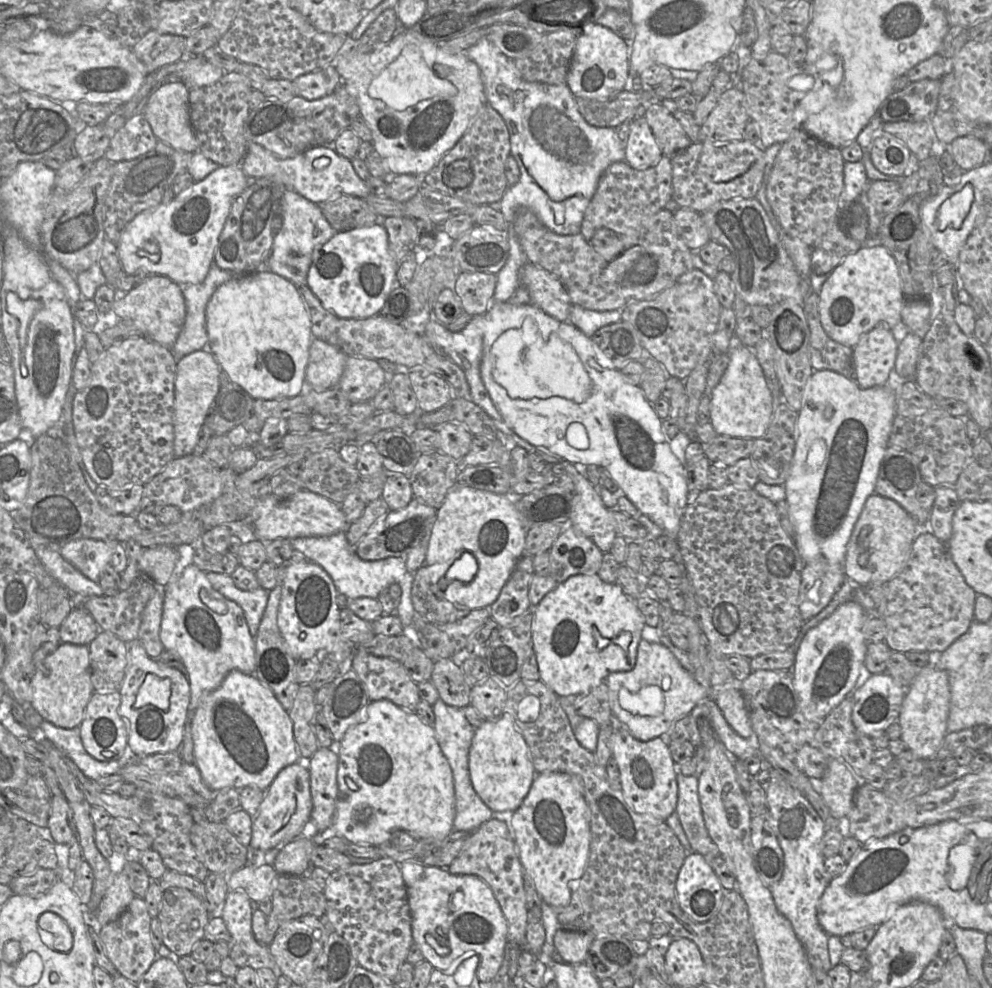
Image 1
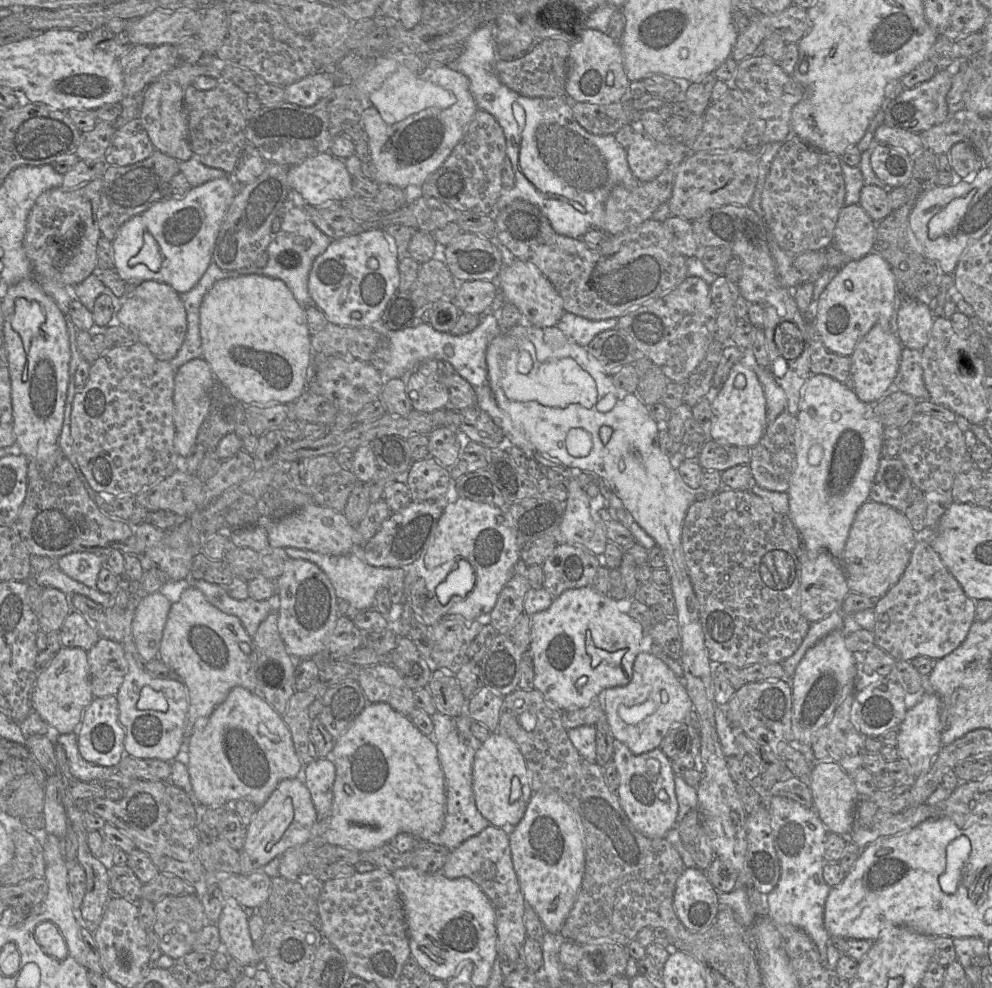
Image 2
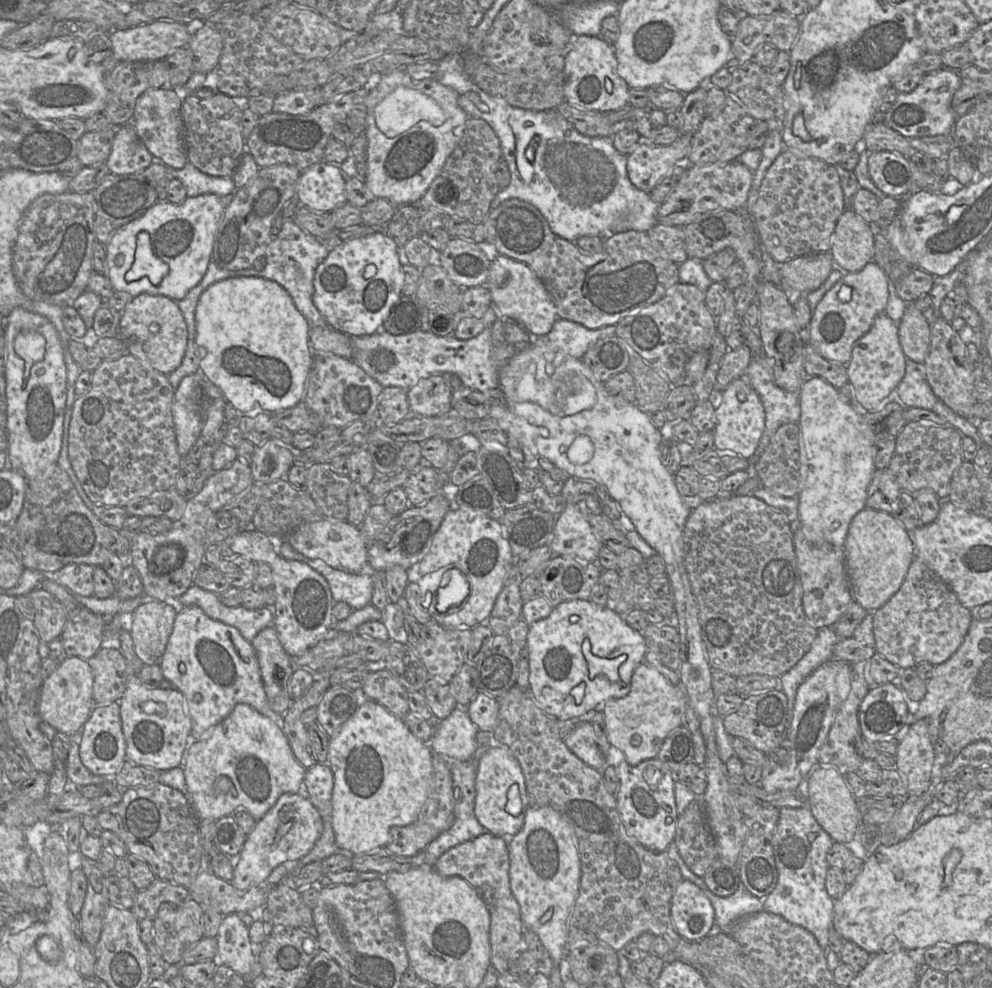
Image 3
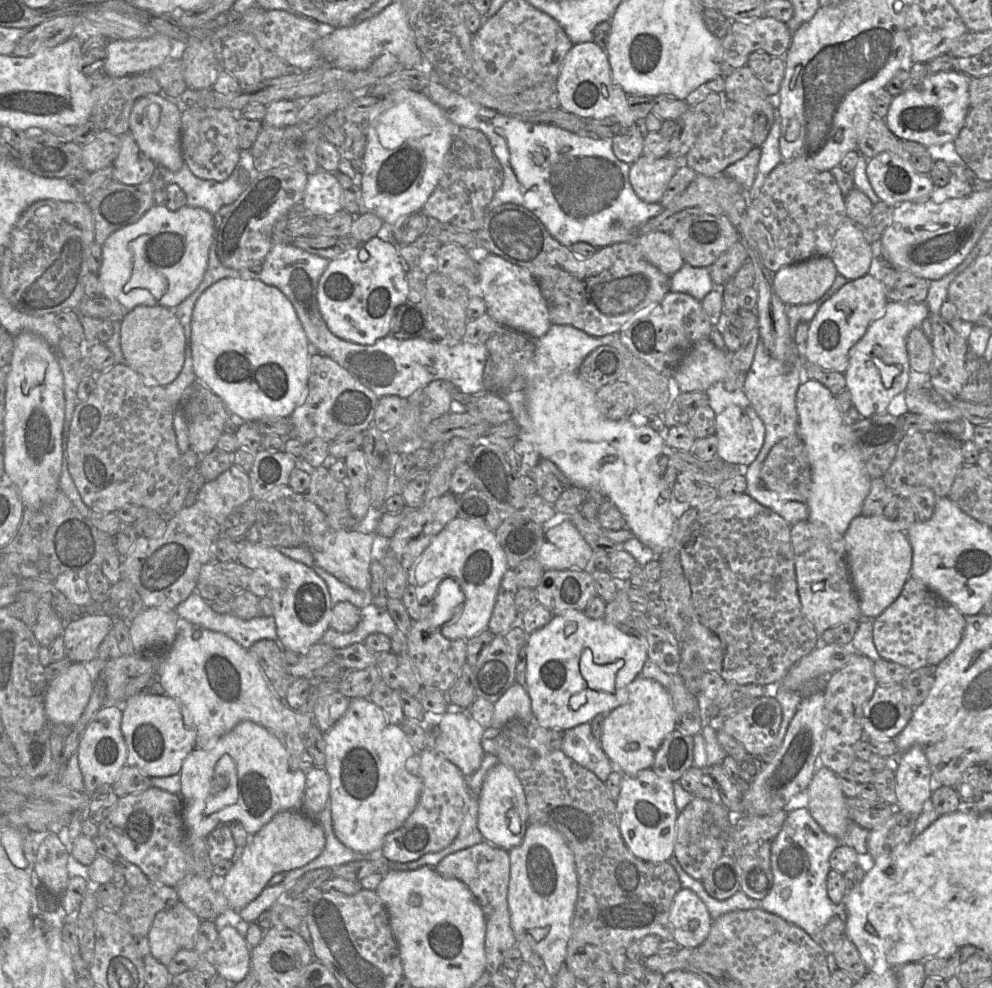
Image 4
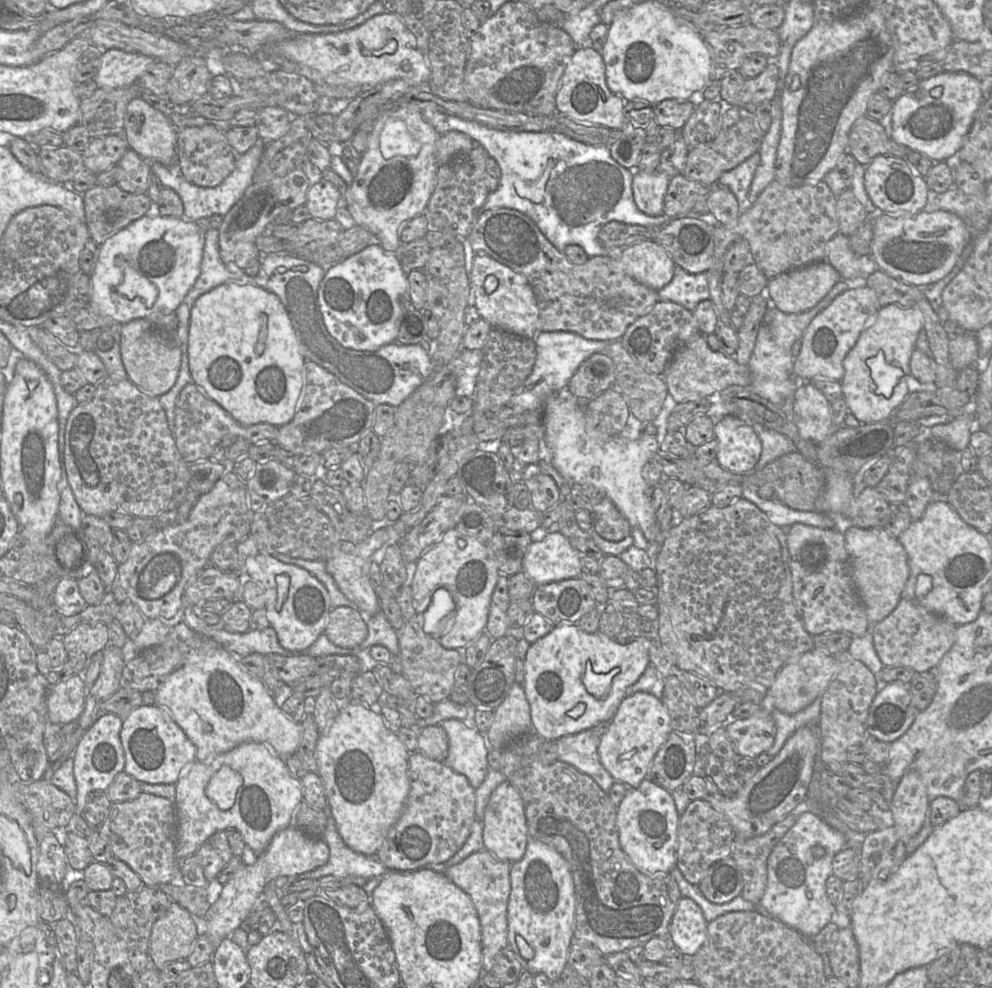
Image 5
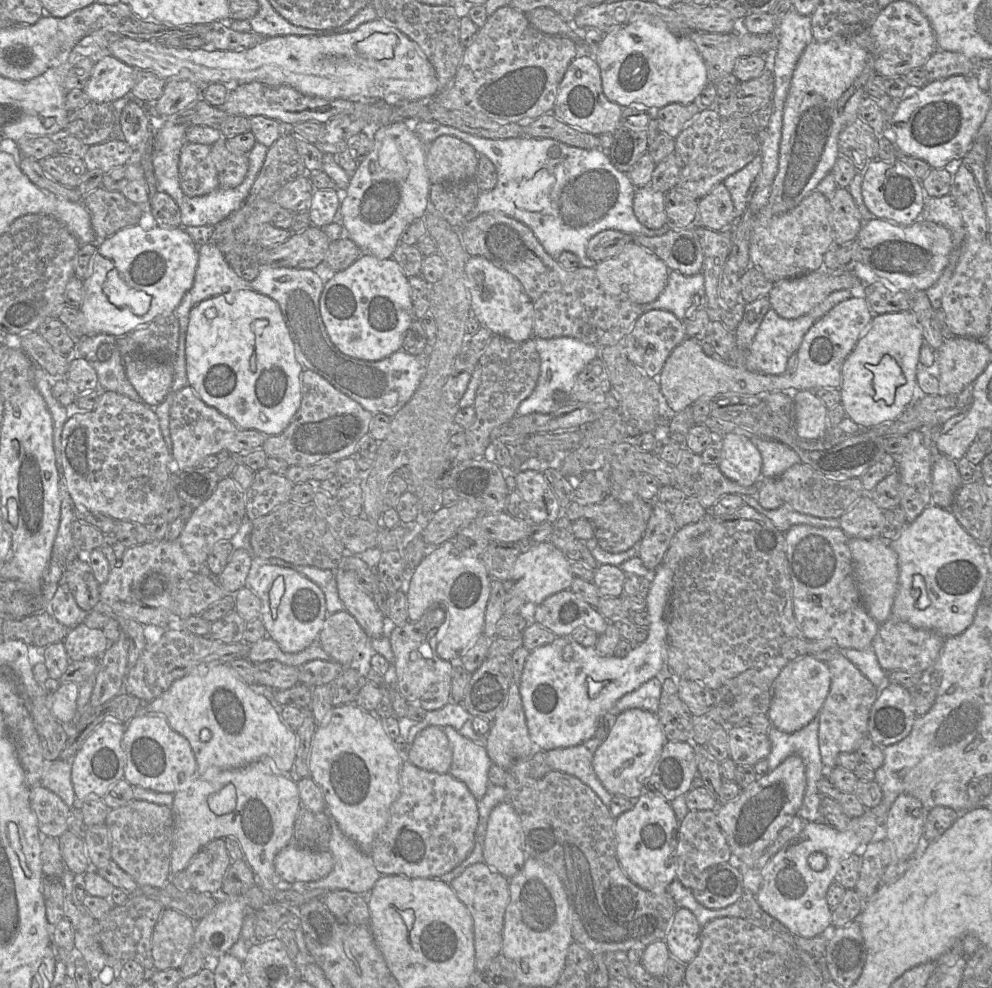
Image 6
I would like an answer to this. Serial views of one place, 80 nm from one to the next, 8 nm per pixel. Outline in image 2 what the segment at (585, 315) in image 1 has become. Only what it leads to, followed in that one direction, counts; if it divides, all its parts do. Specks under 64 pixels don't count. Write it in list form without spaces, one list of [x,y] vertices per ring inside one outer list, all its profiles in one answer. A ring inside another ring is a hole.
[[[564,312],[556,327],[578,345],[587,347],[598,333],[617,328],[617,324],[617,318],[589,320],[569,312]]]

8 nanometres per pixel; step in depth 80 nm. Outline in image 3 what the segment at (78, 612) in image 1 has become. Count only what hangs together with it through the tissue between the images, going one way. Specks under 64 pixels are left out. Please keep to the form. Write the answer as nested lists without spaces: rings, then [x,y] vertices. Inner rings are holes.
[[[98,614],[88,618],[84,621],[67,620],[59,637],[65,656],[76,656],[88,660],[101,648],[106,619]]]

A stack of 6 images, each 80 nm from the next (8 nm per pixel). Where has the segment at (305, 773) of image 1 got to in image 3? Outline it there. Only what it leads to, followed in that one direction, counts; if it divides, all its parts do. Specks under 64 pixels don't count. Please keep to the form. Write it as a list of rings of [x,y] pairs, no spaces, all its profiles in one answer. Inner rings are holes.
[[[299,793],[282,794],[275,805],[256,821],[254,828],[246,836],[239,856],[229,856],[235,857],[231,884],[241,891],[264,885],[277,866],[306,856],[313,849],[322,831],[322,818],[306,796]]]

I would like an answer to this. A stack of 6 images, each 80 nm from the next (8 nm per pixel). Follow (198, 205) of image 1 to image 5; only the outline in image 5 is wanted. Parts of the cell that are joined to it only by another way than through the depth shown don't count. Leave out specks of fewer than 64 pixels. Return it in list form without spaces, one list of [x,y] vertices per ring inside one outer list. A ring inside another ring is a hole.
[[[142,216],[111,235],[99,246],[97,262],[90,274],[91,306],[100,315],[123,325],[138,318],[175,312],[200,275],[205,231],[184,217]]]

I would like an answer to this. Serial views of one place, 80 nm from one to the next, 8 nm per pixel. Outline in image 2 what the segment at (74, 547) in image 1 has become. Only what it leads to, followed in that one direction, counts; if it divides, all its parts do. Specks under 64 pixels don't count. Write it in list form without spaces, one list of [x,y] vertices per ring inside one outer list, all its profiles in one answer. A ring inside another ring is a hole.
[[[72,552],[57,559],[57,565],[70,578],[97,588],[98,574],[105,565],[105,558],[92,552]]]

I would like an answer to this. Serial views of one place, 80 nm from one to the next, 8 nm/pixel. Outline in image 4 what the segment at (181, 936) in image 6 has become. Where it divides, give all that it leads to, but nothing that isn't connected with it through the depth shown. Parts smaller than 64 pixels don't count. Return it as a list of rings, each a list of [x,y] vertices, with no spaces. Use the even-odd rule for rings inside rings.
[[[180,901],[158,912],[147,935],[150,953],[167,966],[180,950],[194,948],[201,921]]]

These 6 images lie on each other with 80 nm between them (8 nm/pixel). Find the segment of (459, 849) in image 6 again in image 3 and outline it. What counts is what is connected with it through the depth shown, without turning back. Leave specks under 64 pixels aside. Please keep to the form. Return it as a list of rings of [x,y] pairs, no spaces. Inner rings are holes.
[[[432,756],[432,780],[423,804],[416,820],[406,826],[393,827],[389,833],[389,841],[386,849],[399,856],[414,856],[423,851],[427,845],[446,831],[454,819],[455,799],[453,796],[453,782],[449,765],[443,756]]]

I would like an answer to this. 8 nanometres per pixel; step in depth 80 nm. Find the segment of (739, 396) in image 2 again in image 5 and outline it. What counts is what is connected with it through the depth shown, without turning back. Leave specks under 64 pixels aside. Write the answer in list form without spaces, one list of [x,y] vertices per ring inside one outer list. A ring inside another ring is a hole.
[[[727,415],[714,425],[717,462],[735,474],[747,474],[758,463],[762,443],[753,427],[736,416]]]

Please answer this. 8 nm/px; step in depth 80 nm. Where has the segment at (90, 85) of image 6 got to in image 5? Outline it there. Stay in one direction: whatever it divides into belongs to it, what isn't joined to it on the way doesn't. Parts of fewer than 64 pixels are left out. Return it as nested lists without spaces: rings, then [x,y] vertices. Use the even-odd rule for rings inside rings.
[[[107,49],[101,58],[101,65],[93,78],[97,88],[122,88],[136,83],[141,75],[156,60],[139,53],[119,49]]]

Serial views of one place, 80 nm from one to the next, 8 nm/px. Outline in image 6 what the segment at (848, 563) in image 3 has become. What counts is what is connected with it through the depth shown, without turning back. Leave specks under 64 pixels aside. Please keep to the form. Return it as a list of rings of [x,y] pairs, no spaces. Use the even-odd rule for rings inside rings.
[[[881,537],[850,538],[848,547],[853,559],[855,579],[863,605],[874,621],[882,624],[891,617],[892,606],[899,584],[899,566],[889,541]]]

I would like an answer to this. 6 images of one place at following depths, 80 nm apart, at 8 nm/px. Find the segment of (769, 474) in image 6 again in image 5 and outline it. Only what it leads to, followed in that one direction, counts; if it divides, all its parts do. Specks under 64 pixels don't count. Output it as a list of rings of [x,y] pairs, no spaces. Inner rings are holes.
[[[751,423],[751,426],[762,443],[761,456],[753,471],[758,472],[777,458],[797,451],[793,442],[783,434],[769,430],[759,423]]]

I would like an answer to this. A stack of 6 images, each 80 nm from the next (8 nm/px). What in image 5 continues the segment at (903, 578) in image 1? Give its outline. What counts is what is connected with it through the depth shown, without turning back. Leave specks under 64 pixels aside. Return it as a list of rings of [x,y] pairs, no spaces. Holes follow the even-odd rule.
[[[901,598],[896,608],[883,620],[872,624],[873,644],[884,666],[906,667],[923,672],[937,666],[952,647],[957,625],[929,612],[924,607]]]

